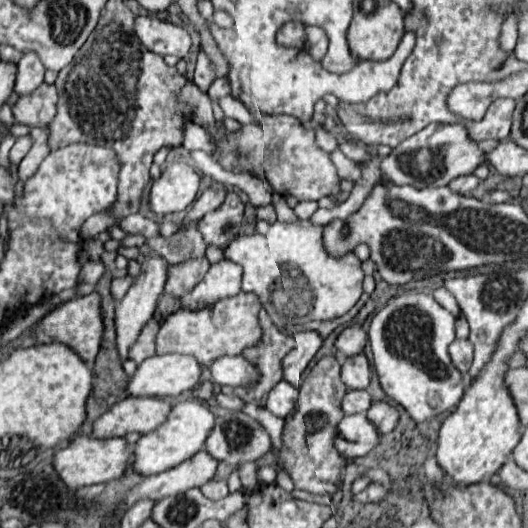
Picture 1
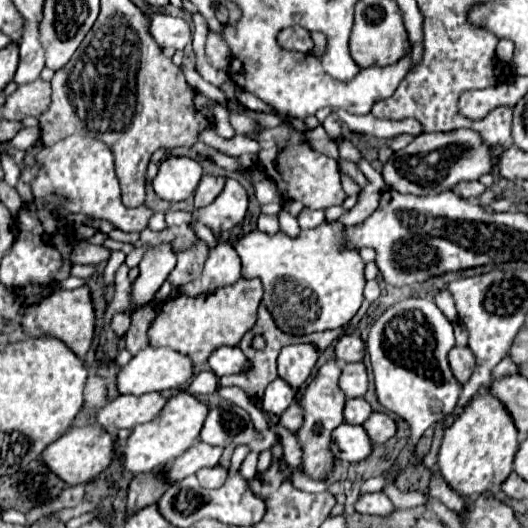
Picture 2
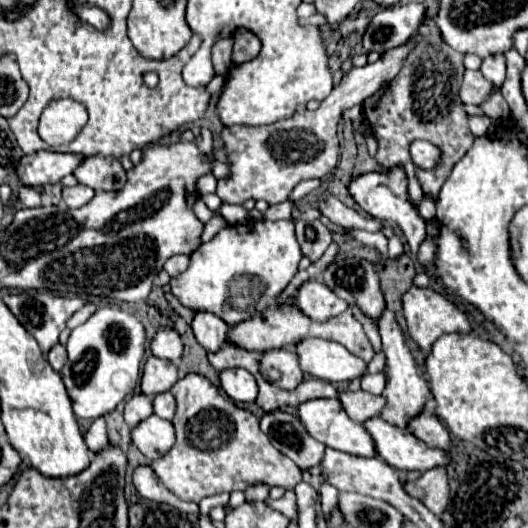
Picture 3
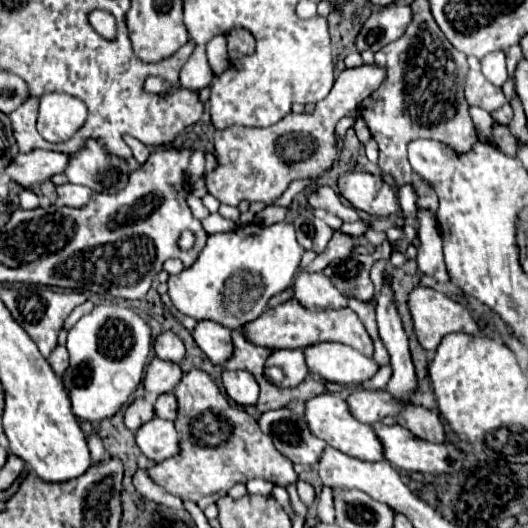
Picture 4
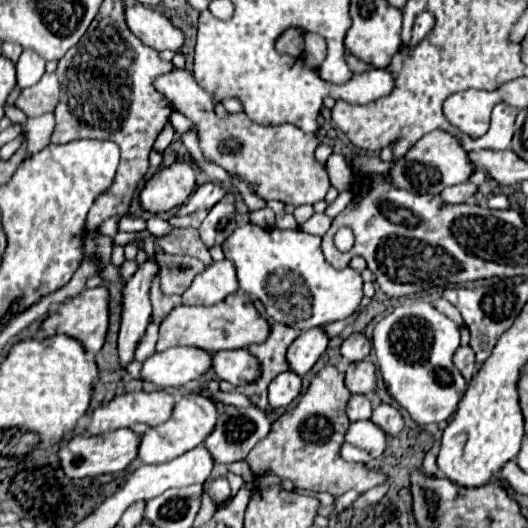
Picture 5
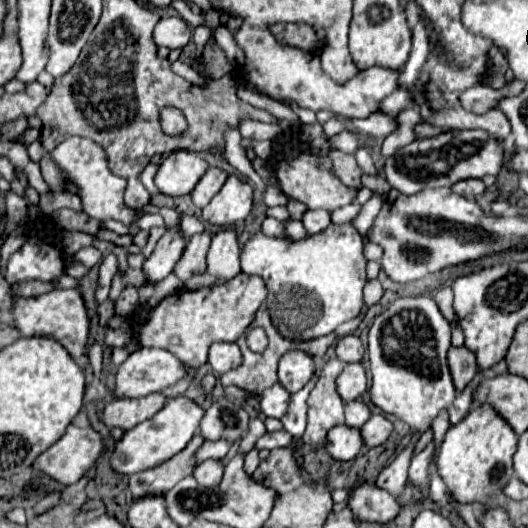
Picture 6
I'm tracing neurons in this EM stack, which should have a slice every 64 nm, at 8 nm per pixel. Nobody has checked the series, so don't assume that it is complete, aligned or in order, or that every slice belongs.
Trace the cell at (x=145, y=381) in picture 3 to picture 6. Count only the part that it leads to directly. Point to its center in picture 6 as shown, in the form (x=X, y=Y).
(x=353, y=382)

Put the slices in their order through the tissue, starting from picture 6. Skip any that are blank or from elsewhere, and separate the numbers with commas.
6, 2, 1, 5, 4, 3

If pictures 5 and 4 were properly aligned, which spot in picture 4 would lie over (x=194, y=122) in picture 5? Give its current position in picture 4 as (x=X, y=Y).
(x=333, y=122)

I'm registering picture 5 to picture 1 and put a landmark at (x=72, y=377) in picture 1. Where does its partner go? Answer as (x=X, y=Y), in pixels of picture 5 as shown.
(x=71, y=370)

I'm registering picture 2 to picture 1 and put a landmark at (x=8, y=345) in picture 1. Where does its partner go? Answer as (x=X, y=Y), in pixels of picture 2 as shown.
(x=7, y=338)

